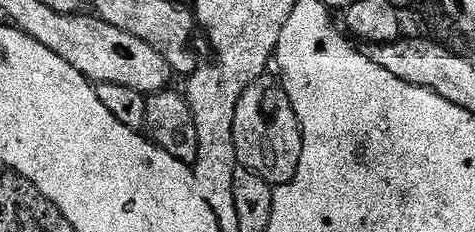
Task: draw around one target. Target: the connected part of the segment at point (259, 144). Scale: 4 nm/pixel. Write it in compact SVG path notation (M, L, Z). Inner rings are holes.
M268 82L252 83L242 93L234 113L234 145L239 166L262 177L273 188L278 188L291 181L294 173L298 173L298 161L302 157L302 133L290 97L279 82Z

